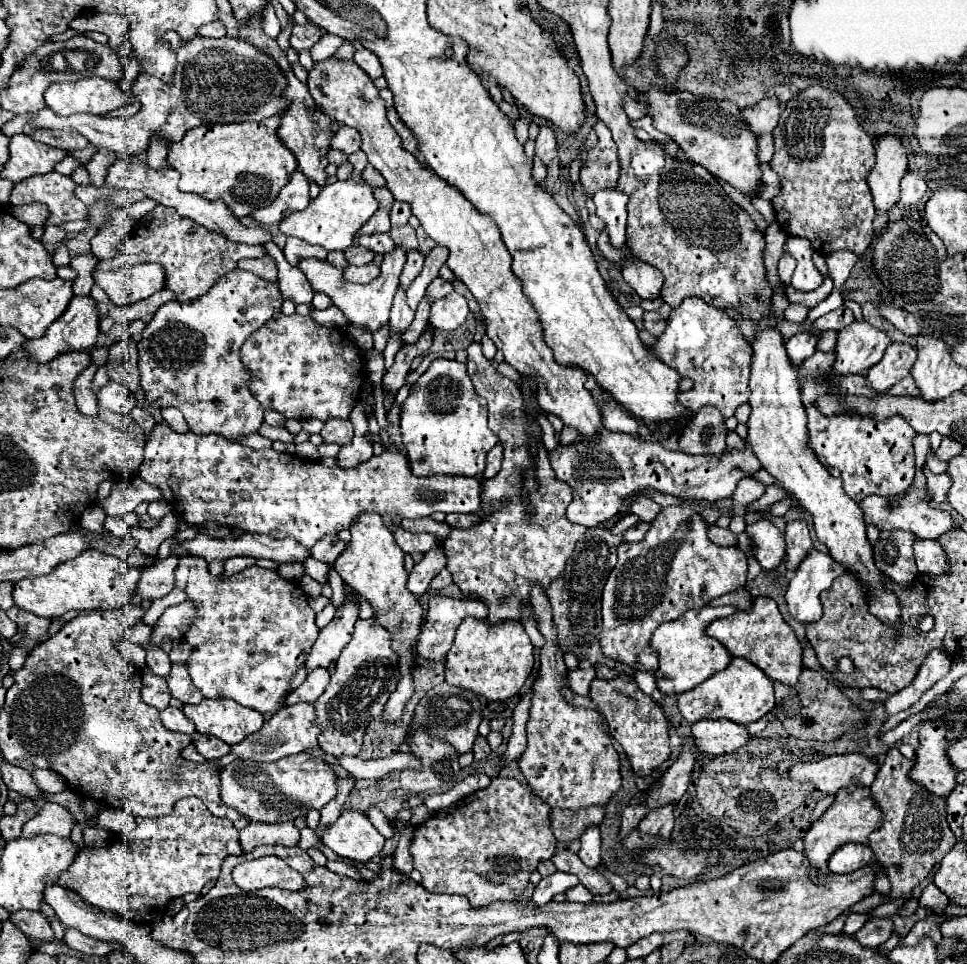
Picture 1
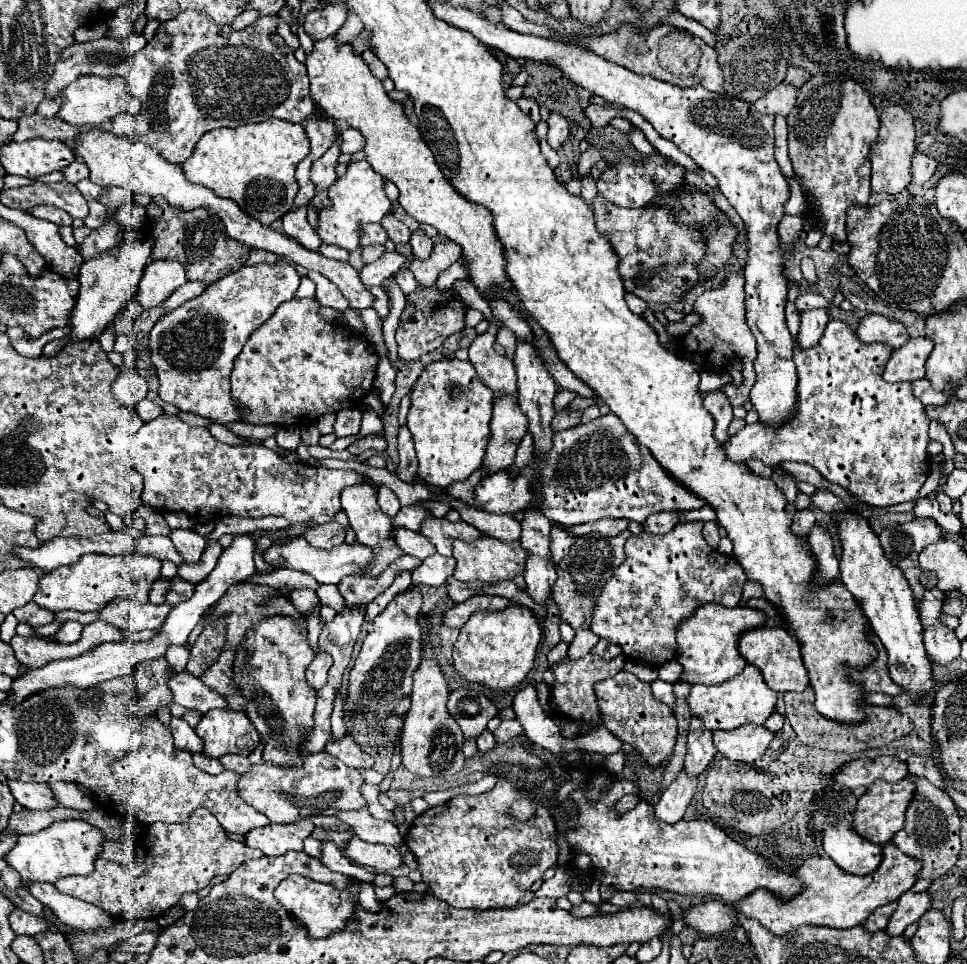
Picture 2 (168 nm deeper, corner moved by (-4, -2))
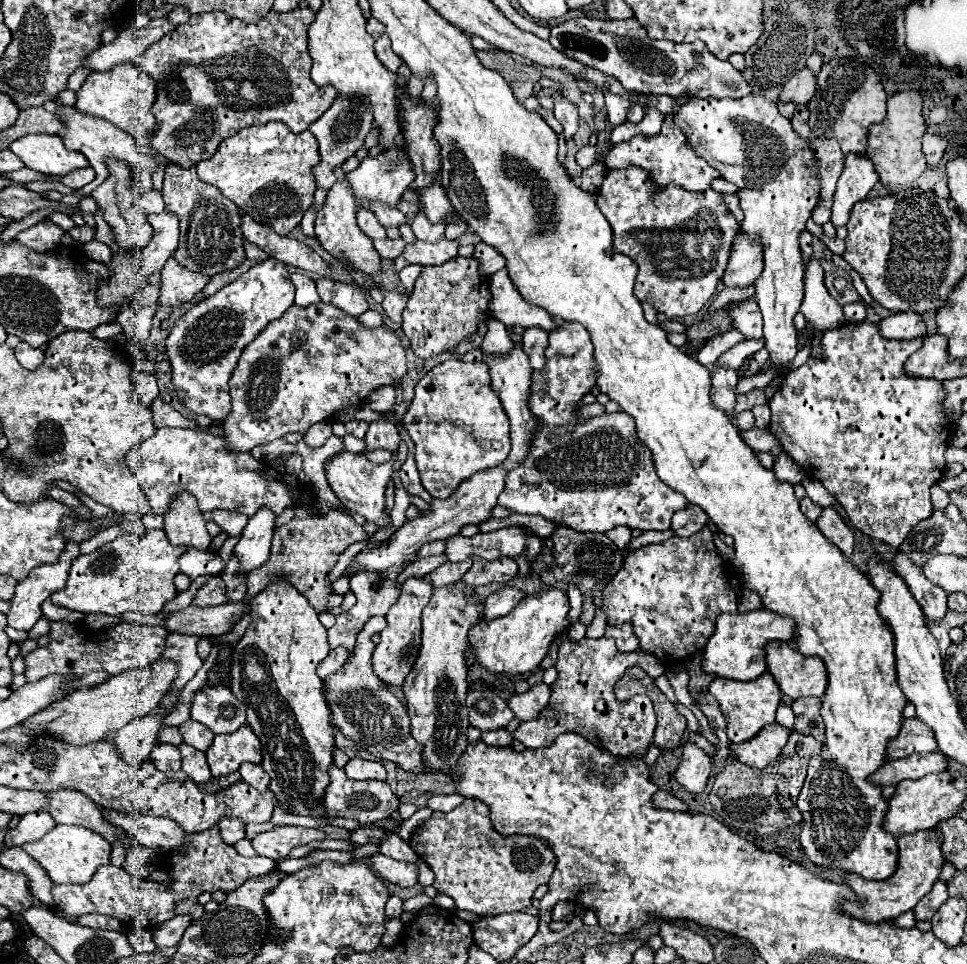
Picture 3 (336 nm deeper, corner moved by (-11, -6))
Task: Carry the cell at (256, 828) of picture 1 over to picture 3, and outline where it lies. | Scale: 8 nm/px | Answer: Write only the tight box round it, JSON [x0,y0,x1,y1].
[252,826,326,860]

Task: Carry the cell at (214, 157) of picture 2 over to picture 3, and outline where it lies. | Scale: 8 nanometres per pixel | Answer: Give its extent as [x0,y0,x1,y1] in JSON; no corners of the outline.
[196,122,318,236]

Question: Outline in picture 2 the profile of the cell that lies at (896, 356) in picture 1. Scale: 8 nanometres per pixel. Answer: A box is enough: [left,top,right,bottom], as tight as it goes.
[883,336,933,382]

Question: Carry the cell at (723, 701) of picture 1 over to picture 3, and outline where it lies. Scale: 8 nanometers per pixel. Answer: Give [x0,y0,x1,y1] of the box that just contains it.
[708,672,782,742]

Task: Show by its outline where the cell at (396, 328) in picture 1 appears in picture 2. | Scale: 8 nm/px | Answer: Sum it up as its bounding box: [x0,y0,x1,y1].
[393,270,417,294]

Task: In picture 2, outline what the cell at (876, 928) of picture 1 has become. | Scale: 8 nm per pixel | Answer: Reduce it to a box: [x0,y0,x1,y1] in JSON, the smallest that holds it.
[887,890,931,936]

